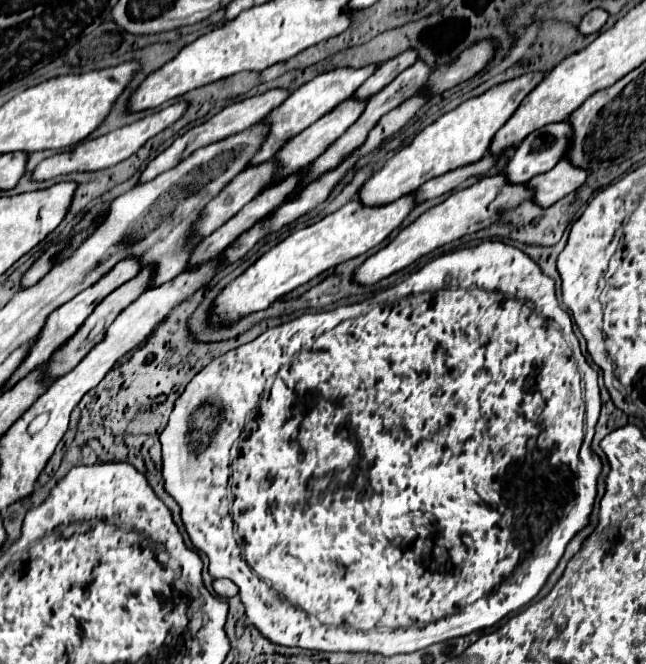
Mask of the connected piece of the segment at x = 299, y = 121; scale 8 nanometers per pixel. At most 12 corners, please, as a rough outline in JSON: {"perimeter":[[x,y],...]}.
{"perimeter":[[332,69],[296,89],[264,121],[250,165],[346,101],[378,69]]}

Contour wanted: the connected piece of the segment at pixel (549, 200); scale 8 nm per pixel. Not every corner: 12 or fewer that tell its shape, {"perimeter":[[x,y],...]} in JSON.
{"perimeter":[[564,157],[528,183],[548,207],[586,181],[590,171]]}

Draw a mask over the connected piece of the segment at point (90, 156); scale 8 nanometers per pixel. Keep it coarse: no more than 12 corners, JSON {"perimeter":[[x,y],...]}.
{"perimeter":[[188,101],[44,159],[34,179],[98,171],[176,123]]}

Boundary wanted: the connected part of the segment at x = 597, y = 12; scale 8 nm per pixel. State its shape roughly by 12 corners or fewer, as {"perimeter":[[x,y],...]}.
{"perimeter":[[600,7],[580,21],[580,33],[590,35],[606,23],[608,13]]}

